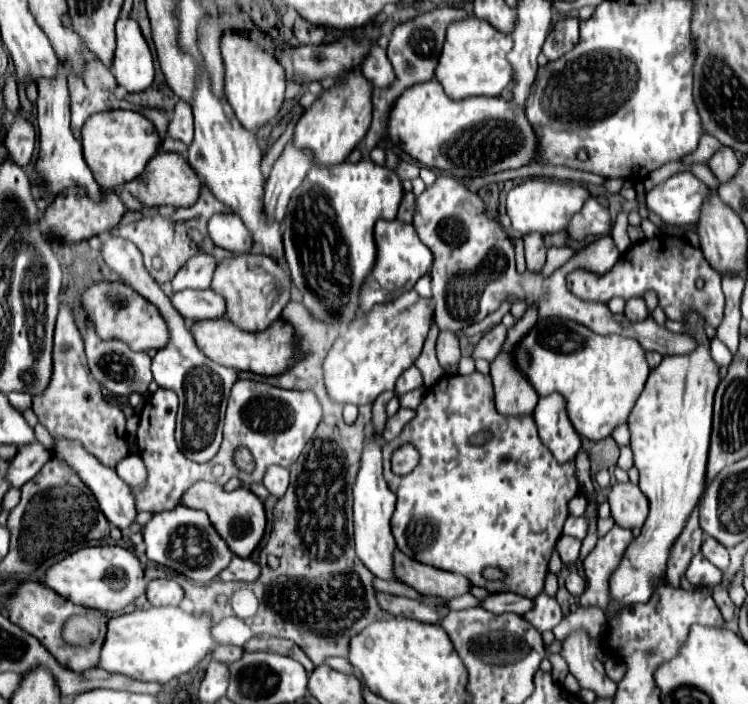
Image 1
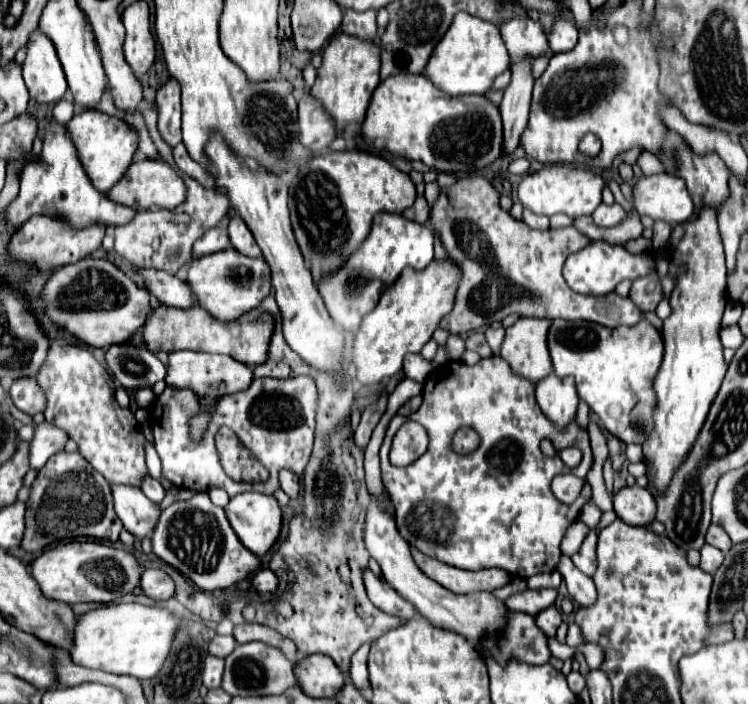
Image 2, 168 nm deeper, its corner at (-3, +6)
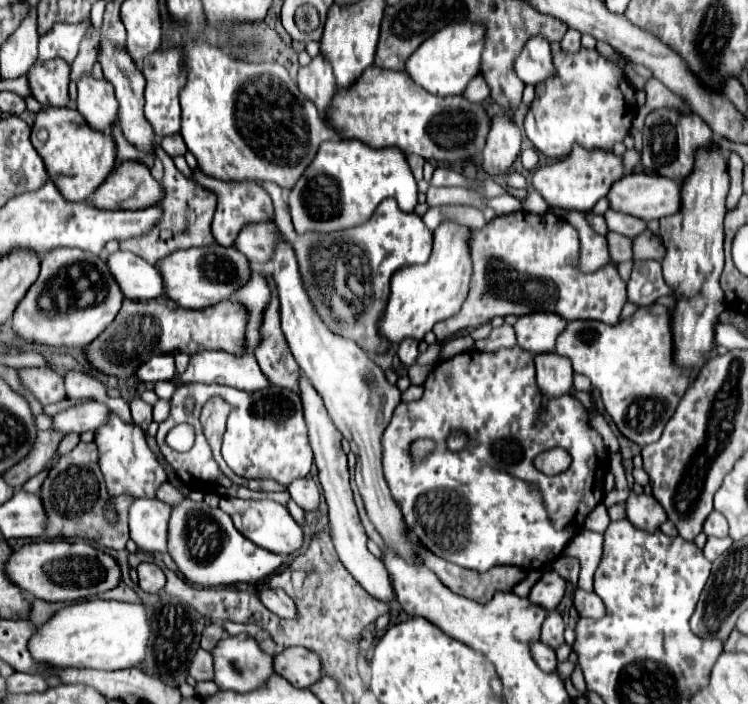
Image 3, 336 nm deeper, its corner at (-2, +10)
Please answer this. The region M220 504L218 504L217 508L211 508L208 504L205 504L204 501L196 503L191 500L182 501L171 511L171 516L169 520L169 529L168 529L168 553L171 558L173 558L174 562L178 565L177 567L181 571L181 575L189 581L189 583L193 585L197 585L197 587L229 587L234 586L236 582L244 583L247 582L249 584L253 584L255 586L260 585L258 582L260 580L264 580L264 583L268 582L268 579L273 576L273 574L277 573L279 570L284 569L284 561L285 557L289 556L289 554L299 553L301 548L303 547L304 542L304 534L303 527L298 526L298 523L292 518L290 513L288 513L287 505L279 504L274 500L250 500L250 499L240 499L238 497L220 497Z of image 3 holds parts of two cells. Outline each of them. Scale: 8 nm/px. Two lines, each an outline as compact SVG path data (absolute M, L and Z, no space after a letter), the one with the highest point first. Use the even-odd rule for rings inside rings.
M220 497L219 502L217 508L226 511L238 532L254 542L259 548L281 554L284 557L289 554L298 554L301 551L304 542L303 527L298 526L298 523L288 513L287 505L282 506L272 499L254 501L238 497Z
M191 500L182 501L171 511L168 529L168 553L177 567L181 571L181 575L193 585L197 587L229 587L234 586L236 582L260 585L258 582L268 579L284 569L285 557L275 552L270 552L264 548L259 548L248 538L242 536L232 523L232 518L226 511L220 508L211 508L204 501L196 503Z

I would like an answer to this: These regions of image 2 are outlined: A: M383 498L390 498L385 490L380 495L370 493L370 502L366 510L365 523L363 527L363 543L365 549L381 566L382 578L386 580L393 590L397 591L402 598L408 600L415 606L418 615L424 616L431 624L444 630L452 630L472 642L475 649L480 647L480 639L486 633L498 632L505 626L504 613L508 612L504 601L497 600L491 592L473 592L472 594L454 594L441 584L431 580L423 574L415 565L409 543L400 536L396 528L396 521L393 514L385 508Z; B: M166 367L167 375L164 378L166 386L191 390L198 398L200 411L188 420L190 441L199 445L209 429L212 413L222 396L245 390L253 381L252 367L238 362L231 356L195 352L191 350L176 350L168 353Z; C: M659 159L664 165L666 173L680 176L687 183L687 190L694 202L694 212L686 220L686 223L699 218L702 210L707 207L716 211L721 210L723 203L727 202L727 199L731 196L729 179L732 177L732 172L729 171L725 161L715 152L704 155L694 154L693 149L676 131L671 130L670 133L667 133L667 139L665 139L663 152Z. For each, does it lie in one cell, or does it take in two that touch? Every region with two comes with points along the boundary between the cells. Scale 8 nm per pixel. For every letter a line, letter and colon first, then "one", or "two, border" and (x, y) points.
A: one
B: one
C: one

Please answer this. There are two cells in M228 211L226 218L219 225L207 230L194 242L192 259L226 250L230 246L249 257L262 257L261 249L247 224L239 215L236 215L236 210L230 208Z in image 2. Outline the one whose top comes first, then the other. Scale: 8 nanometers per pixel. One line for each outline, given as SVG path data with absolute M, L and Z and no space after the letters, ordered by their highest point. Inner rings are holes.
M230 208L227 216L220 222L219 225L207 230L201 238L197 239L192 246L192 259L201 258L206 254L213 254L214 252L220 252L229 248L230 241L229 235L227 234L227 225L229 219L236 215L236 210Z
M234 215L229 219L227 234L229 235L230 245L239 253L252 258L262 257L261 249L255 241L253 233L239 215Z

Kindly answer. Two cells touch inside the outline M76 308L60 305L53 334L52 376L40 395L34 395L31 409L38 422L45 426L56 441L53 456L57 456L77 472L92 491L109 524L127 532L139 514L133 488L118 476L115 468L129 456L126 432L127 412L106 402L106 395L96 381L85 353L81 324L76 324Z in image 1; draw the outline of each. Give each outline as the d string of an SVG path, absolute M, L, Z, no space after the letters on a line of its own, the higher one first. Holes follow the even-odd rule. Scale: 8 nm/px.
M70 305L59 307L53 334L52 376L44 392L33 396L31 409L55 441L76 441L100 464L116 468L122 459L129 456L129 436L126 432L128 414L106 402L102 396L106 394L88 367L81 324L78 328L74 312L77 313L76 308Z
M61 439L56 441L53 456L57 456L70 465L77 472L84 484L87 484L89 491L92 491L102 513L108 519L109 524L120 528L121 531L127 532L127 529L134 524L136 515L139 514L136 507L136 499L134 499L133 488L126 484L120 476L118 476L115 468L104 466L98 462L97 458L84 451L84 447L80 443L72 440Z

